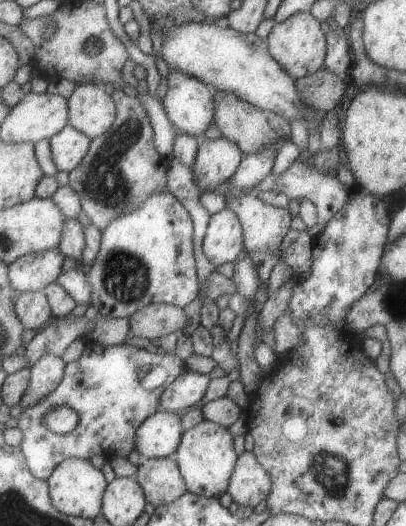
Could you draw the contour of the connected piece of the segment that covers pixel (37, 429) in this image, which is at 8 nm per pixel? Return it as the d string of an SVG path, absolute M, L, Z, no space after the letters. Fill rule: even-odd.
M134 343L129 345L121 344L111 347L104 347L102 353L98 353L92 347L86 347L86 351L81 355L78 361L66 365L65 377L62 383L54 389L50 395L46 395L42 401L38 401L32 407L23 409L18 422L19 429L23 432L24 441L20 445L26 461L29 464L30 471L39 479L44 481L54 474L60 463L66 459L90 459L95 455L104 455L109 459L128 458L128 455L134 451L137 443L138 429L142 423L146 422L152 415L159 412L160 401L164 391L184 373L186 361L173 352L150 353L148 349L138 349ZM54 407L70 407L80 415L78 427L68 434L56 434L50 431L42 419L44 415L54 409Z

